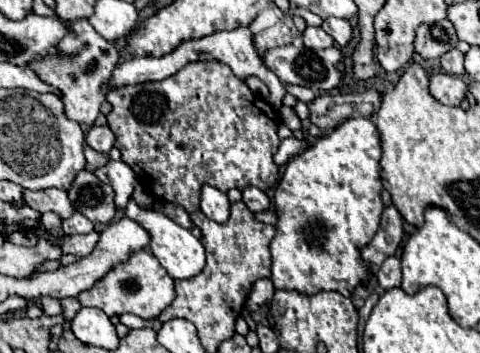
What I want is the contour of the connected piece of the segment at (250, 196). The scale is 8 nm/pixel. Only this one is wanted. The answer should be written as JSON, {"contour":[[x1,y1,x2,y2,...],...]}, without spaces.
{"contour":[[246,187,242,191,242,201,246,203,246,207,252,211,252,213,258,213,258,211,266,211,270,207,270,199,264,191,256,189,256,187]]}

